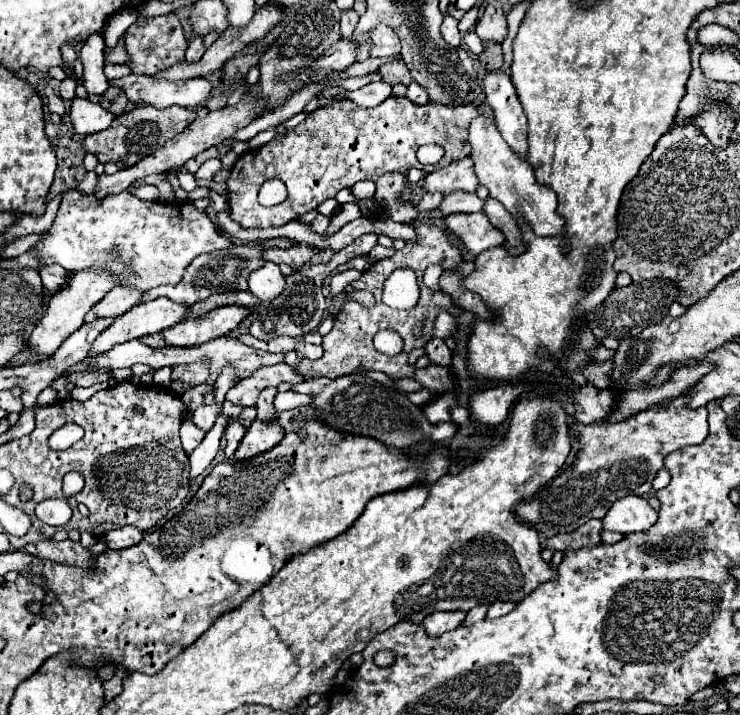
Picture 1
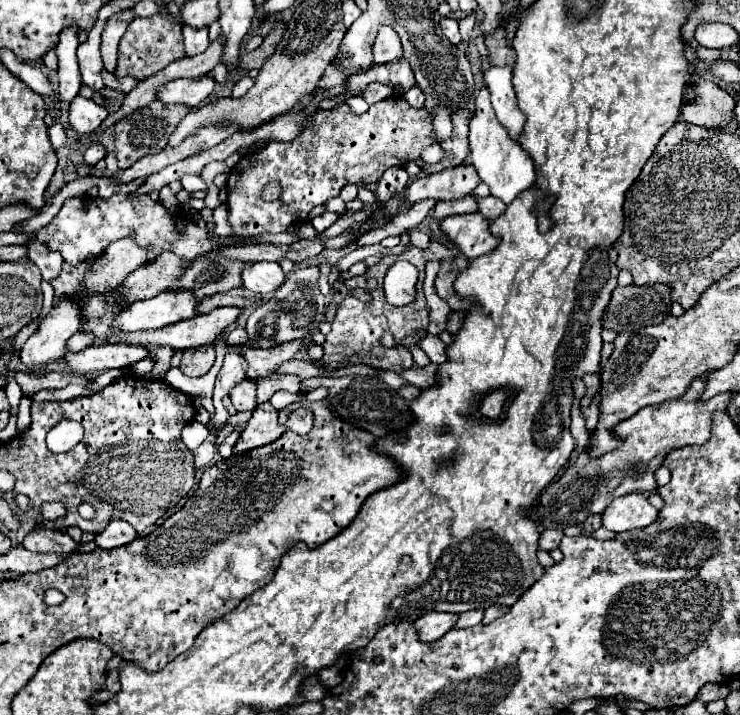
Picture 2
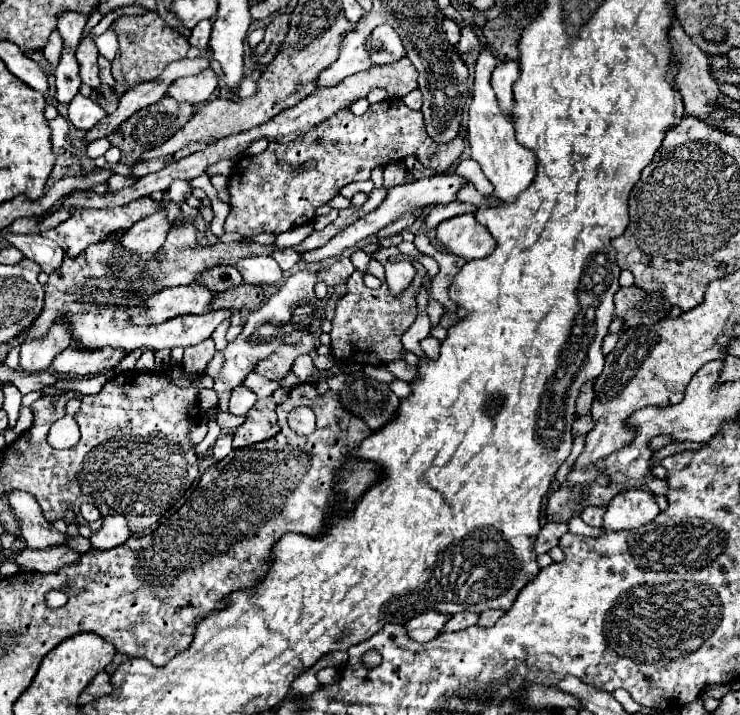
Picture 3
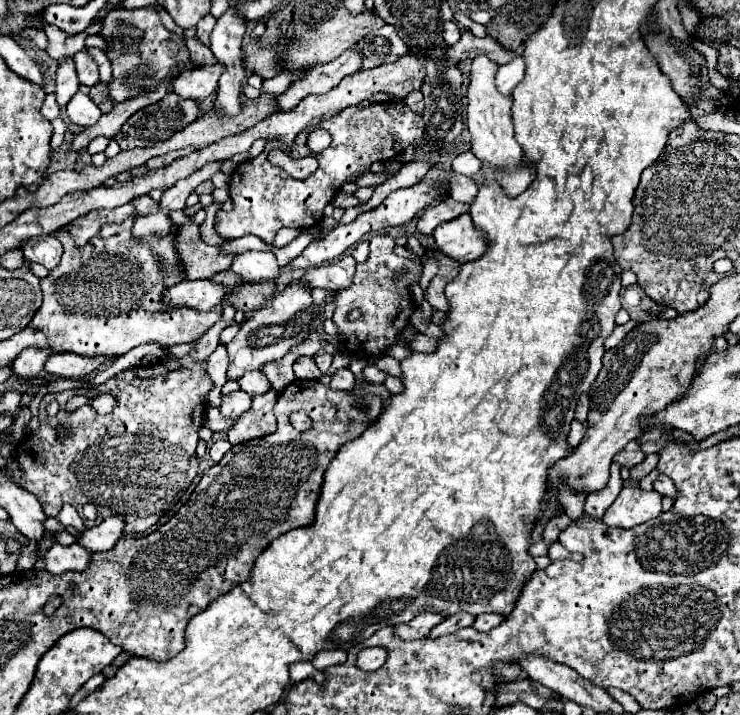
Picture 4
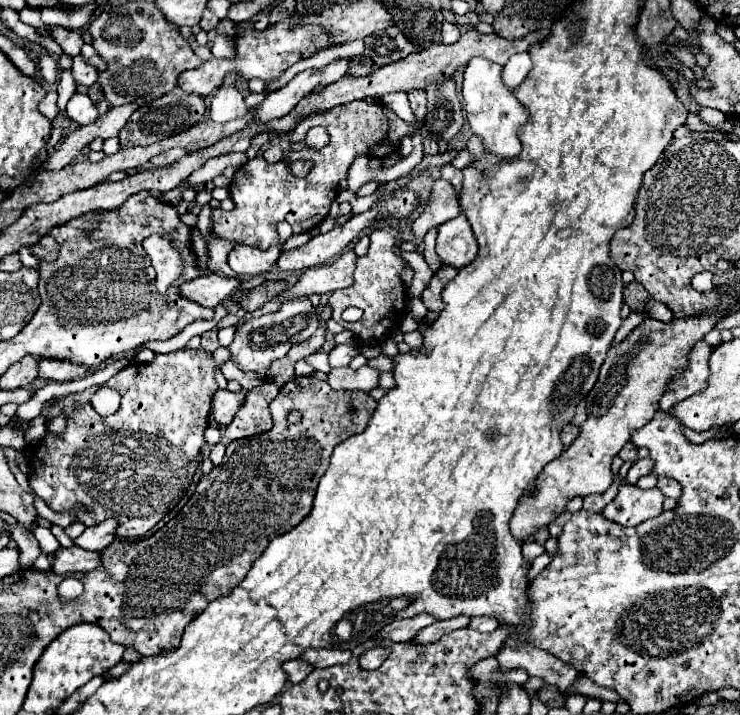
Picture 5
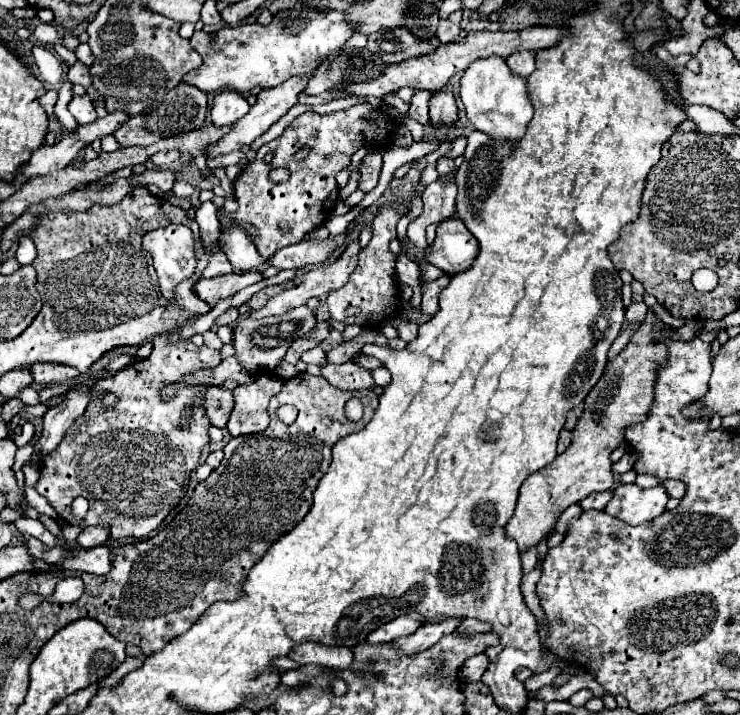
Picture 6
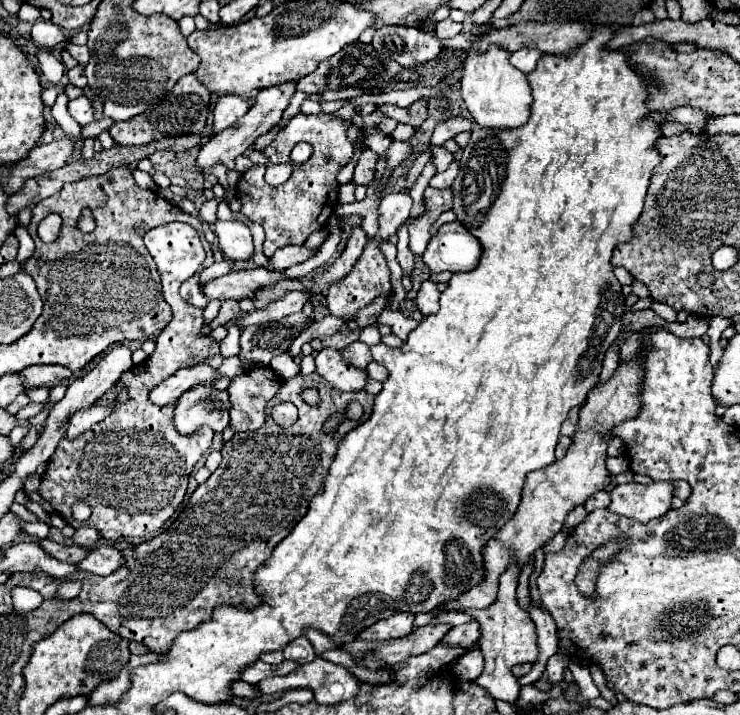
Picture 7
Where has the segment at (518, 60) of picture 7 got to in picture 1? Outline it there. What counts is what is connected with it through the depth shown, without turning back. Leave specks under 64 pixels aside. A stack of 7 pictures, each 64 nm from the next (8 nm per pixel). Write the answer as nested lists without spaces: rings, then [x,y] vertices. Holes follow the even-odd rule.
[[[488,72],[484,78],[484,92],[486,102],[494,110],[500,134],[520,158],[526,158],[526,116],[520,106],[518,94],[512,86],[512,80],[504,72]]]

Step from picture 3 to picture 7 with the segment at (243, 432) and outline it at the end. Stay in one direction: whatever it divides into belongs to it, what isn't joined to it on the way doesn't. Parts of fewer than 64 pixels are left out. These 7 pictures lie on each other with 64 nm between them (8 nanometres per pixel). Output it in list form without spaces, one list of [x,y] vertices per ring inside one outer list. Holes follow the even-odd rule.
[[[254,368],[232,380],[228,394],[232,402],[230,426],[234,432],[252,432],[264,426],[266,404],[282,386],[282,380],[271,370]]]

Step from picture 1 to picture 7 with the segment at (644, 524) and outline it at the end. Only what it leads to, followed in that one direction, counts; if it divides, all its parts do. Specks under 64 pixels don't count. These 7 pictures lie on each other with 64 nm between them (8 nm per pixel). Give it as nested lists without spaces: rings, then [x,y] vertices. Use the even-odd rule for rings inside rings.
[[[636,482],[618,484],[610,492],[610,496],[612,496],[612,502],[608,506],[610,512],[646,524],[654,518],[664,516],[670,510],[672,484],[670,482],[654,482],[648,486]]]

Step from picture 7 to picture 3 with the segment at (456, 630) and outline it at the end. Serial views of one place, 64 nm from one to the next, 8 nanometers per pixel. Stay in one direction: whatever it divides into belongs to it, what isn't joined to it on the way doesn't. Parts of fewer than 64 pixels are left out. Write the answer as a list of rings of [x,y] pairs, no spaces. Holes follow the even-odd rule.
[[[486,610],[480,614],[480,620],[478,620],[478,626],[480,628],[488,628],[492,624],[498,622],[498,618],[504,614],[504,610]]]

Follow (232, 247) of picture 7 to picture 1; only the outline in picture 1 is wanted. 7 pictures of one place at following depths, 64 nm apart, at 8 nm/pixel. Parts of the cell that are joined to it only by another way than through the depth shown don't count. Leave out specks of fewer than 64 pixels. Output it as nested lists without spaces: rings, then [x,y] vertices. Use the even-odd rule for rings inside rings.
[[[266,262],[262,268],[254,270],[248,278],[250,284],[250,292],[262,300],[262,304],[270,304],[276,296],[280,296],[280,292],[284,290],[284,276],[278,268],[278,264],[274,262]]]

